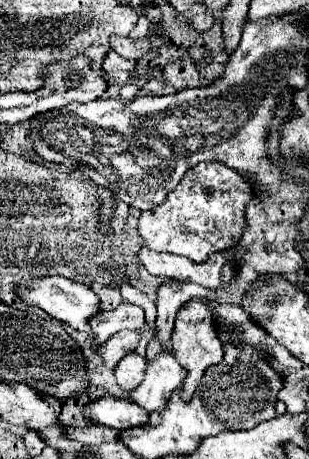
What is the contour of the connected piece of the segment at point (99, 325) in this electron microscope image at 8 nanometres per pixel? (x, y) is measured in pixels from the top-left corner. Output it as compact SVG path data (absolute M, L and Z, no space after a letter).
M121 303L113 311L99 311L89 319L91 345L99 347L119 331L129 331L129 329L137 331L143 327L143 323L145 323L145 315L139 305Z

